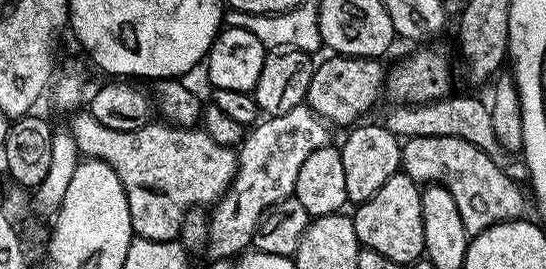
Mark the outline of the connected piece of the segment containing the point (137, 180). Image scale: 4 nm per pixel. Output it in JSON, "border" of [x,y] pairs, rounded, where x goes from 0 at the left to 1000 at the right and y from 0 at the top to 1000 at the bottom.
{"border":[[[161,405],[141,409],[130,435],[128,483],[145,572],[165,591],[185,591],[205,617],[209,643],[216,643],[238,762],[242,855],[255,885],[280,888],[282,900],[321,892],[342,784],[353,770],[394,758],[432,651],[434,565],[414,539],[399,539],[392,509],[357,468],[326,472],[300,450],[273,450],[264,472],[244,487],[218,487],[194,480],[194,465],[174,442]]]}

